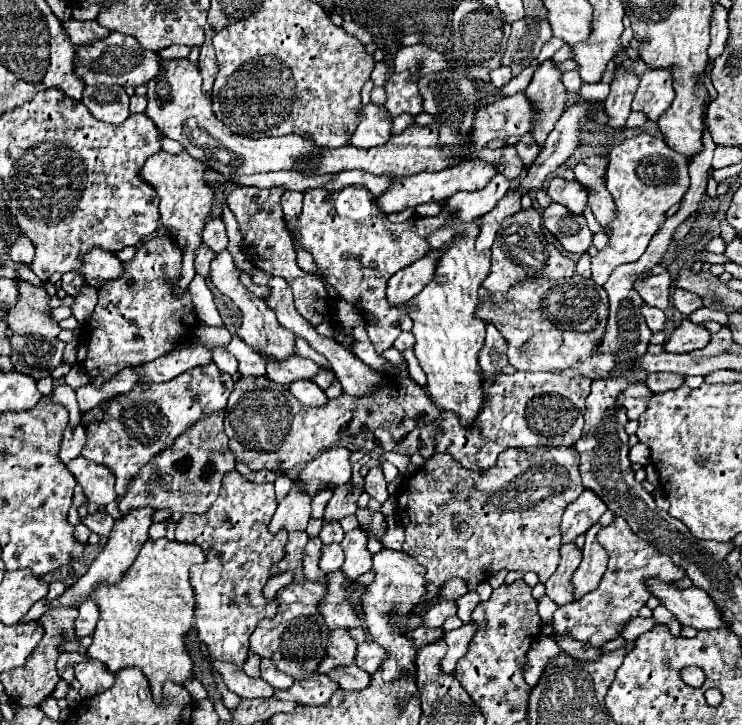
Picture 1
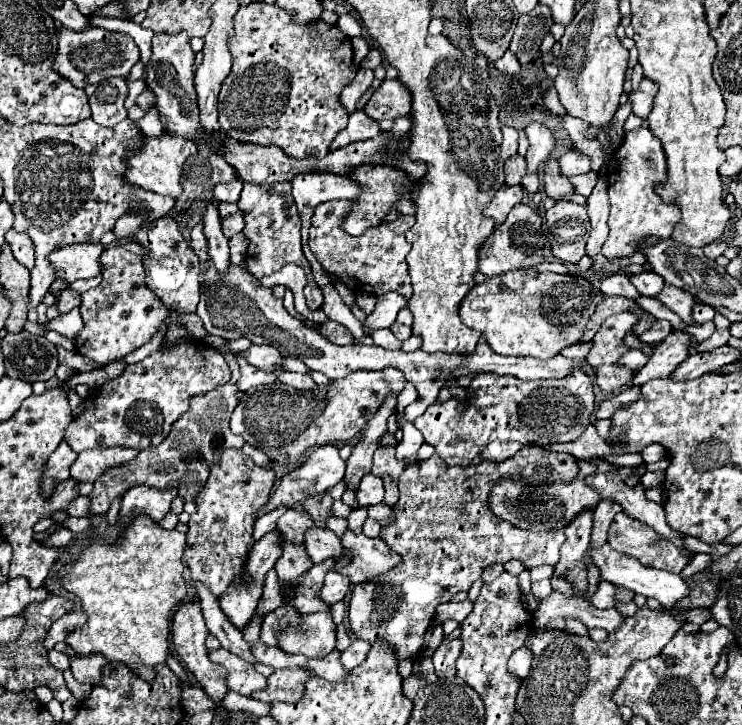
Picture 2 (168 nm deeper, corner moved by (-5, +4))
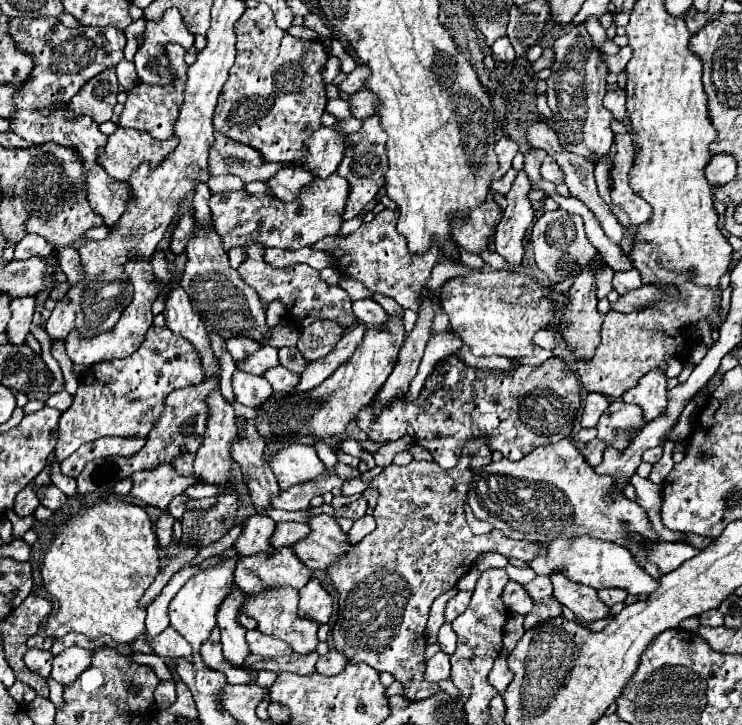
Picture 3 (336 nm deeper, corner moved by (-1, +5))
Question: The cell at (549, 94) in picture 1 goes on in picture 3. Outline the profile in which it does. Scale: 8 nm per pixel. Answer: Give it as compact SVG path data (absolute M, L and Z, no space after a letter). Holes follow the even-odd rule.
M521 170L517 172L517 178L509 194L505 196L507 208L495 232L497 254L505 258L505 262L509 264L509 270L519 270L521 258L523 258L523 238L535 218L535 210L531 208L527 194L529 194L529 178L525 170Z

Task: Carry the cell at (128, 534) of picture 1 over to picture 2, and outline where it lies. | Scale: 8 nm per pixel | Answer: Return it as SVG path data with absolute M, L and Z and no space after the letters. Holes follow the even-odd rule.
M133 487L123 495L119 519L133 519L135 513L147 513L153 521L161 521L175 499L177 489L149 489L149 487Z

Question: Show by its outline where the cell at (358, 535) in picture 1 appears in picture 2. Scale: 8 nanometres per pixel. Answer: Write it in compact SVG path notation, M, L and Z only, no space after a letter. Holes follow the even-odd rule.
M347 551L347 555L345 555L343 559L339 559L337 565L325 575L325 585L323 585L321 593L319 593L323 601L327 601L327 603L333 605L333 603L341 601L341 599L347 595L347 591L351 589L351 581L349 581L349 577L345 577L345 575L339 573L339 569L341 569L351 557L353 557L353 553Z

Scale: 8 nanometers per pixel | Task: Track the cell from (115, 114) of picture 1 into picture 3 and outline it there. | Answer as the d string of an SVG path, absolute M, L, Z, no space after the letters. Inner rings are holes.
M105 70L89 80L69 102L65 112L67 120L75 120L77 116L89 116L97 124L111 120L113 108L117 104L117 76L115 70Z

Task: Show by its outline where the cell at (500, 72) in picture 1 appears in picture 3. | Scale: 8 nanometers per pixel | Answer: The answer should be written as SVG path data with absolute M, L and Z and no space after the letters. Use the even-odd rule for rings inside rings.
M501 36L501 38L497 38L497 40L493 42L491 50L493 50L493 56L495 56L497 60L501 60L501 62L511 62L511 60L515 58L513 46L509 44L509 38L507 38L507 36Z

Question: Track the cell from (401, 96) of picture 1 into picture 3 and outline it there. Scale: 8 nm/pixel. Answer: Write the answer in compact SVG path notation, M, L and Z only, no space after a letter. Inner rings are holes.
M365 88L355 92L349 100L349 110L351 110L351 116L353 118L367 118L371 114L377 112L377 96L373 96L373 92L367 92Z

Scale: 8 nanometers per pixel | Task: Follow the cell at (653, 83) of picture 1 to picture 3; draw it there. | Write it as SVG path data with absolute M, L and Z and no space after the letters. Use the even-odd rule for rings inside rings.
M621 88L617 90L611 90L605 94L603 98L603 104L609 112L613 112L613 118L623 122L627 118L627 108L625 108L625 92Z

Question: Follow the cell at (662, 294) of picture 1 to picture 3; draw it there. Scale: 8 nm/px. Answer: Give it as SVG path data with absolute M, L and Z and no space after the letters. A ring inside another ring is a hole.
M635 268L627 270L627 272L615 272L615 276L613 276L613 290L619 294L625 294L639 286L641 286L641 276Z

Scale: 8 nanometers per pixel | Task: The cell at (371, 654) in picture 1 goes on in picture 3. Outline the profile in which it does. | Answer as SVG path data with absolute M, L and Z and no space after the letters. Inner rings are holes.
M335 648L329 650L325 656L321 656L315 664L315 672L317 674L323 674L323 676L335 676L339 674L343 668L347 666L347 660L345 656L341 656Z

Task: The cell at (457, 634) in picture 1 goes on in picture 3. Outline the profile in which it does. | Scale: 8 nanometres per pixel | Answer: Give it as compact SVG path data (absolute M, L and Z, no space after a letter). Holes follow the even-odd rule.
M437 652L435 656L431 656L431 658L427 660L425 680L427 680L427 682L441 682L441 680L447 680L447 678L449 678L449 670L451 670L449 654Z

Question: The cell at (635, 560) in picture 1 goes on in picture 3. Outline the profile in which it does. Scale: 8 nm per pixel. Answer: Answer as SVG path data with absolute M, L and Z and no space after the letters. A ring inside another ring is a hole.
M657 542L649 546L649 562L657 564L661 568L661 574L667 574L675 568L679 568L685 560L699 554L697 548L685 544L685 542Z

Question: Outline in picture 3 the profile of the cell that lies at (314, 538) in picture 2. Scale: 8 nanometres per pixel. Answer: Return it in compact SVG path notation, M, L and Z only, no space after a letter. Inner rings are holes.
M279 522L277 532L273 532L273 548L293 546L297 540L309 534L309 526L301 522Z

